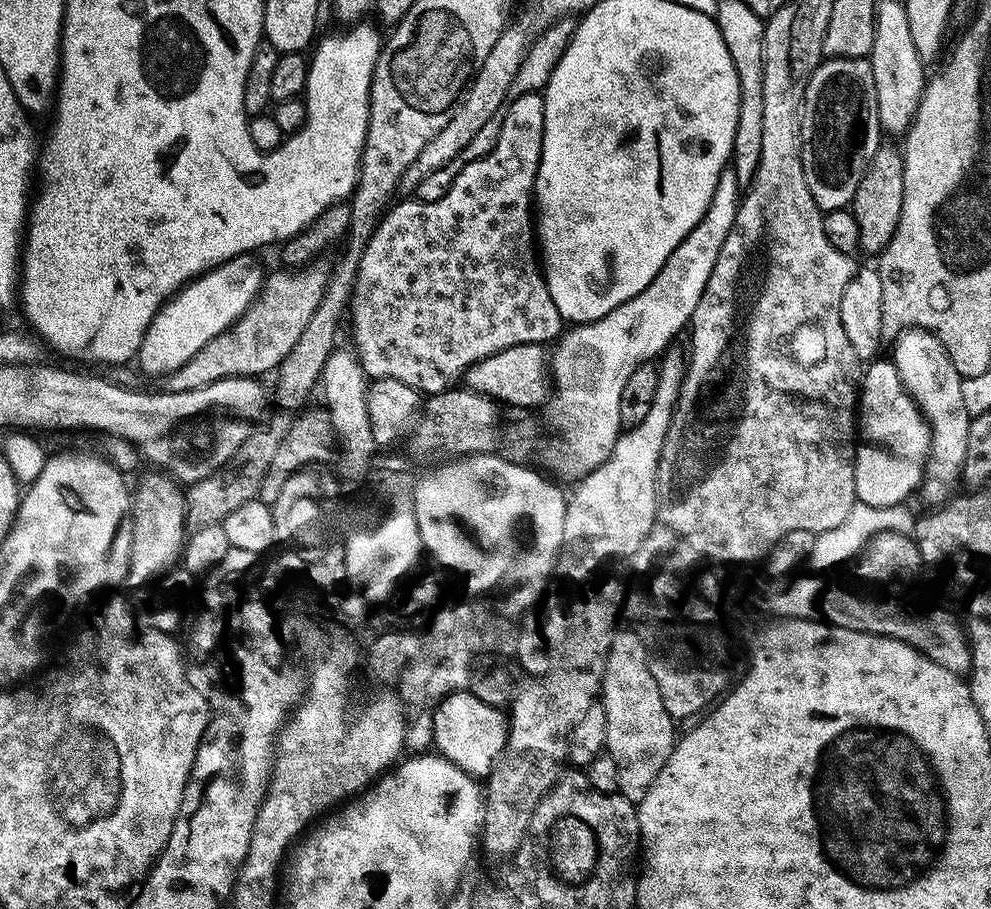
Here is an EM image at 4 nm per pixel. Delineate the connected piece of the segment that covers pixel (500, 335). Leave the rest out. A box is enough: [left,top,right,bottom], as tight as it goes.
[350,92,566,394]

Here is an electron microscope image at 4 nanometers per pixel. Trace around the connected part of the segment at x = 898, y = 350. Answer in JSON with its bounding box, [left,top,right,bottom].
[890,328,970,506]

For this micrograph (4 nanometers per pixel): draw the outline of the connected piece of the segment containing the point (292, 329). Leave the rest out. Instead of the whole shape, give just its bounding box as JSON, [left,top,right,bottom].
[159,262,330,392]

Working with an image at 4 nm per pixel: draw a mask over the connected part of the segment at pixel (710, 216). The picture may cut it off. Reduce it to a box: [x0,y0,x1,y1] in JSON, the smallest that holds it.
[542,170,742,482]

